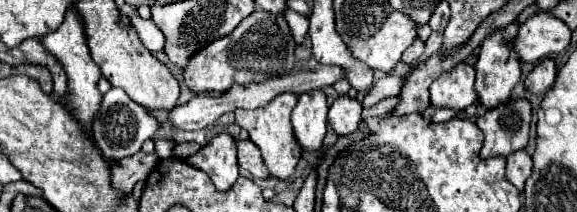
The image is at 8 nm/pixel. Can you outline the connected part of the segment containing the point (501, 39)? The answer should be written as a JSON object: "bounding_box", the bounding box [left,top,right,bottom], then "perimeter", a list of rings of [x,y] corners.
{"bounding_box":[475,24,521,110],"perimeter":[[[509,24],[507,28],[497,30],[491,38],[483,40],[483,46],[481,46],[481,52],[479,52],[479,60],[475,64],[475,72],[477,72],[475,92],[477,92],[477,102],[481,106],[485,106],[487,110],[493,110],[493,108],[509,102],[511,90],[519,82],[519,76],[521,76],[519,58],[515,58],[515,50],[511,50],[511,38],[515,38],[515,30],[517,28],[519,28],[517,24]]]}

